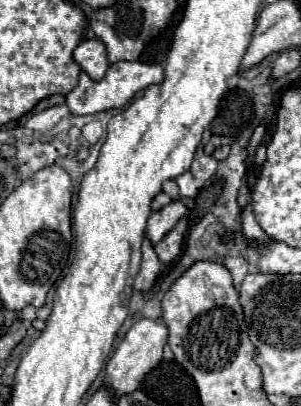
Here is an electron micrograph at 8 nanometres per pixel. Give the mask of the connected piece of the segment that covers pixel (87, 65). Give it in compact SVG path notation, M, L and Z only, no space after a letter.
M87 39L79 43L73 57L91 79L101 79L109 67L105 45L99 39Z

